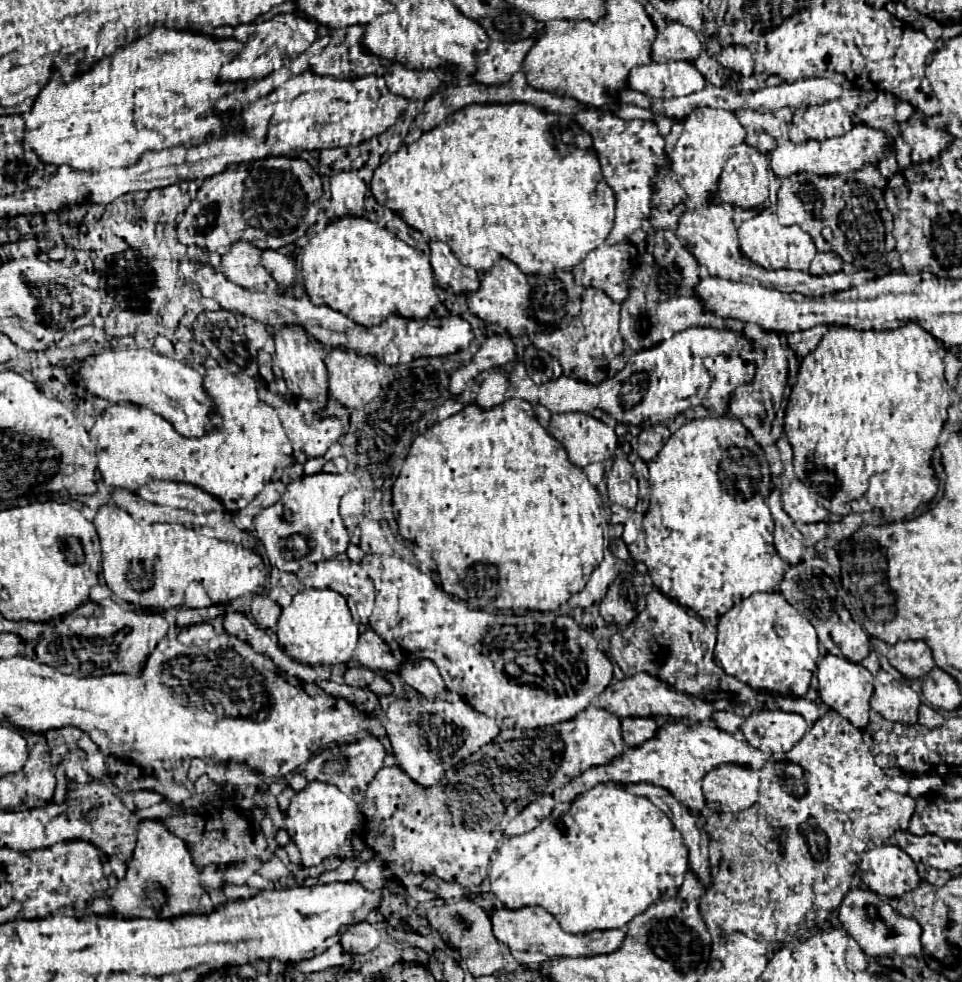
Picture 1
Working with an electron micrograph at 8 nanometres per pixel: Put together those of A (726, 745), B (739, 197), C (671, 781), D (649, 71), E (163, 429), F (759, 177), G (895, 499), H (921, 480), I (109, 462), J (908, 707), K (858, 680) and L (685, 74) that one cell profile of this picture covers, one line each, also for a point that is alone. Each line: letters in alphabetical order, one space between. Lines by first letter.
A C
B F
D L
E I
G H
J
K

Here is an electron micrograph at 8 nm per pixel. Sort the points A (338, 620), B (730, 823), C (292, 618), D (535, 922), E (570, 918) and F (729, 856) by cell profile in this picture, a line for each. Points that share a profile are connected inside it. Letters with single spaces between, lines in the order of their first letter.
A C
B F
D
E

